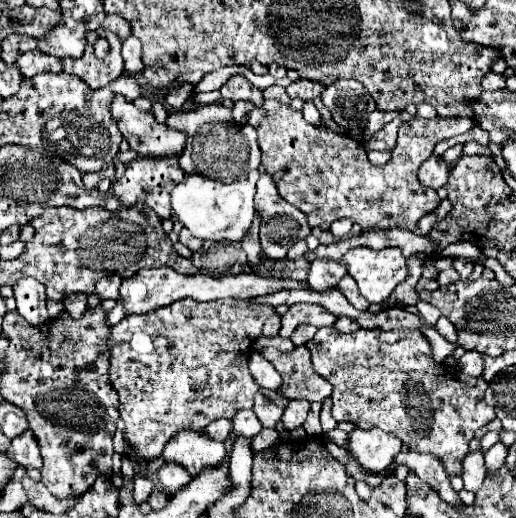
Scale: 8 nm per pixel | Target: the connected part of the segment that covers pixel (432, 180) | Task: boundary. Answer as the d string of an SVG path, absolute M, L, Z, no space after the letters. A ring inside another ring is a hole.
M430 156L418 170L418 180L424 186L430 186L434 190L446 186L448 180L448 164L440 156Z

